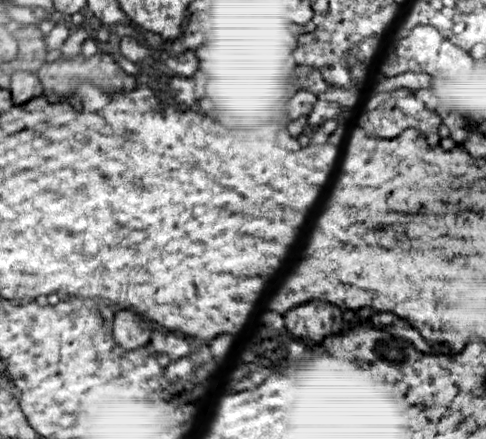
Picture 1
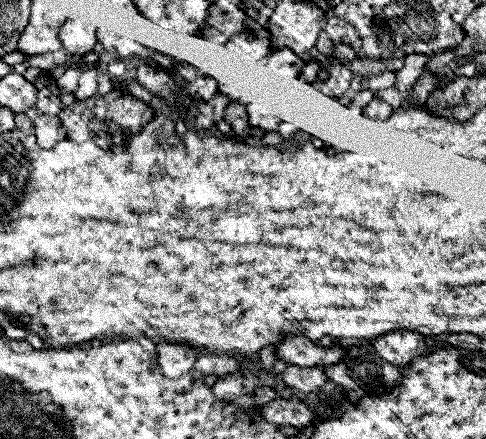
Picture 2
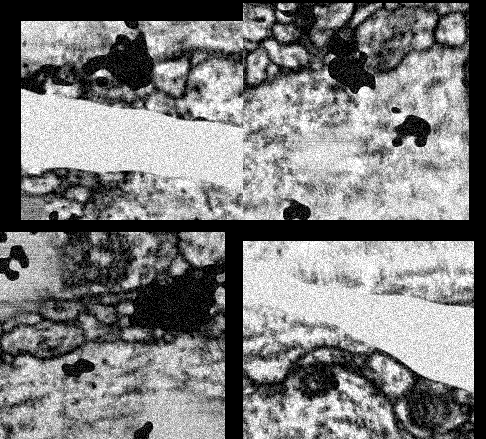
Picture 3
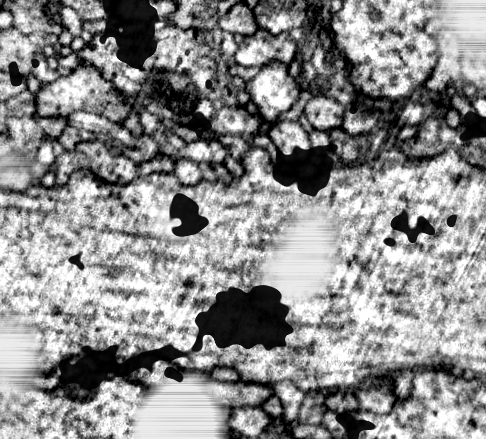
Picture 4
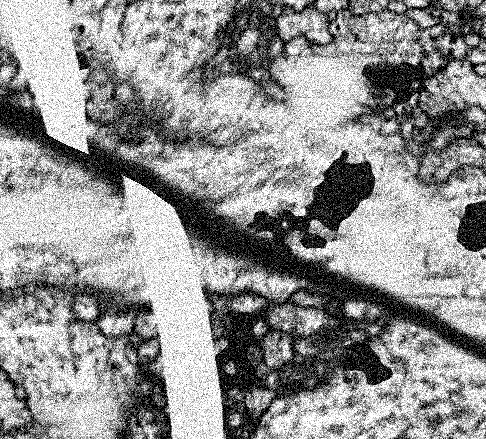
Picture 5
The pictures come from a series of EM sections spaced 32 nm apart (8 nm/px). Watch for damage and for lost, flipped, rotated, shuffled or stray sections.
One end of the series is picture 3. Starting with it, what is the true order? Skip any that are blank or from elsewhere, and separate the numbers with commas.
3, 2, 1, 4, 5

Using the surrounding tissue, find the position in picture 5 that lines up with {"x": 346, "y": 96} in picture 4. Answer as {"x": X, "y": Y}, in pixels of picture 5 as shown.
{"x": 209, "y": 75}

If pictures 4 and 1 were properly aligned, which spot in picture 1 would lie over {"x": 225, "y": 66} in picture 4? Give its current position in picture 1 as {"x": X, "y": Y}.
{"x": 321, "y": 25}

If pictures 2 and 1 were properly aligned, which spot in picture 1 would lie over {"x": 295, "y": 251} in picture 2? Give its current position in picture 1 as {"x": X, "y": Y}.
{"x": 261, "y": 242}

